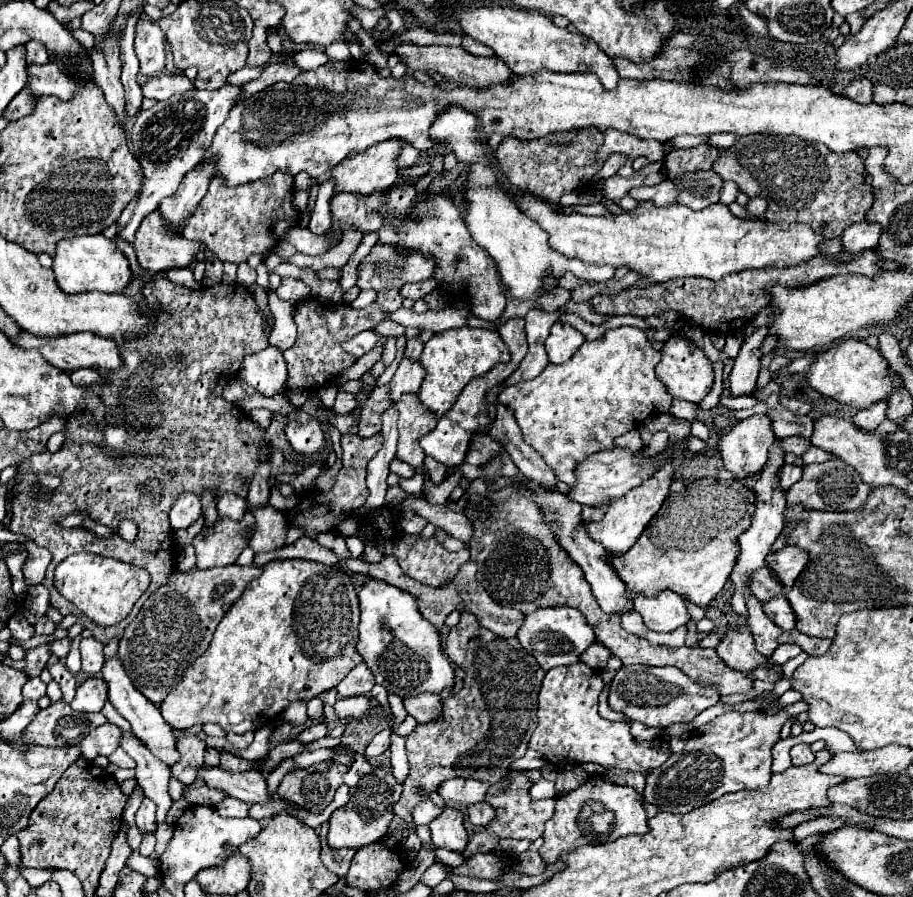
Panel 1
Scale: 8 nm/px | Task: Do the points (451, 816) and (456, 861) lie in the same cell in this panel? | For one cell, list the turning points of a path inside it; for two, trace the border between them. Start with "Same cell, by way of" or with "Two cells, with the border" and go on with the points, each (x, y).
Two cells, with the border (431, 845), (450, 849), (450, 851), (462, 852)

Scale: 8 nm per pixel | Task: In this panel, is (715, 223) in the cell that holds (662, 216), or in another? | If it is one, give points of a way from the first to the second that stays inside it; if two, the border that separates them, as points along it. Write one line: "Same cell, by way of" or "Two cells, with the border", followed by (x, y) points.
Same cell, by way of (691, 231), (713, 222)

